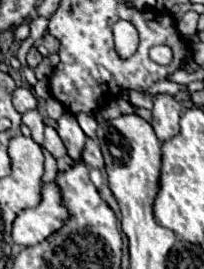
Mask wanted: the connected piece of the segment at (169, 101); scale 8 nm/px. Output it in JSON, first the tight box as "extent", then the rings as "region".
{"extent":[150,94,180,142],"region":[[[156,94],[150,124],[160,142],[178,134],[180,130],[178,120],[180,120],[180,102],[170,94]]]}

